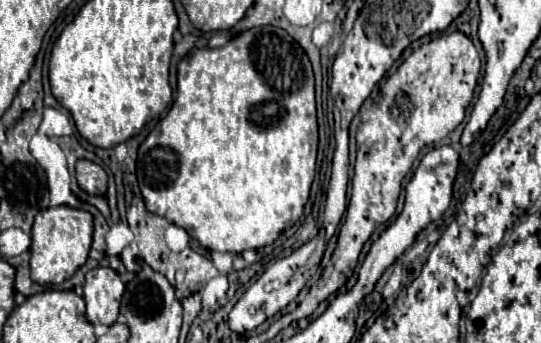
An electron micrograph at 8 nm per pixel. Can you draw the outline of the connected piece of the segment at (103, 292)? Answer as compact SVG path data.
M96 267L88 271L84 283L86 319L90 323L112 325L120 315L120 301L126 285L112 267Z

